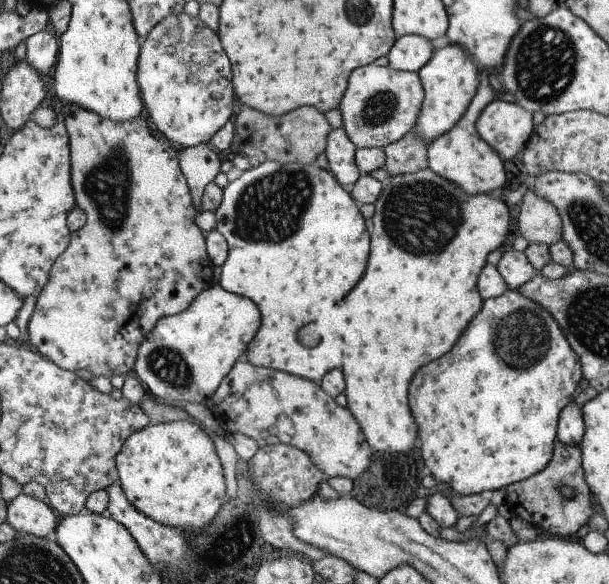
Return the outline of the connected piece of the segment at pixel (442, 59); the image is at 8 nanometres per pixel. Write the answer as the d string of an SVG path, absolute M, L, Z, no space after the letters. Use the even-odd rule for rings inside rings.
M449 43L442 49L434 49L430 61L418 71L425 96L420 108L417 124L414 130L421 139L428 143L439 135L446 133L466 113L467 107L476 95L478 81L478 67L471 55L458 44Z

